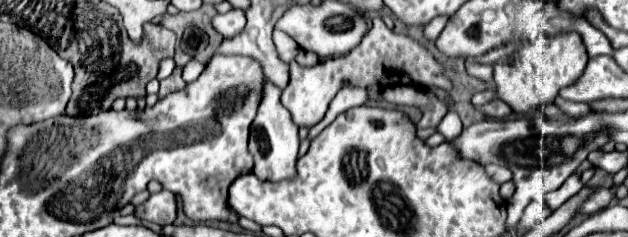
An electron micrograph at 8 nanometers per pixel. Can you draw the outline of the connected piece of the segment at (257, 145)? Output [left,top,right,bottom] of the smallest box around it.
[250,82,298,180]

